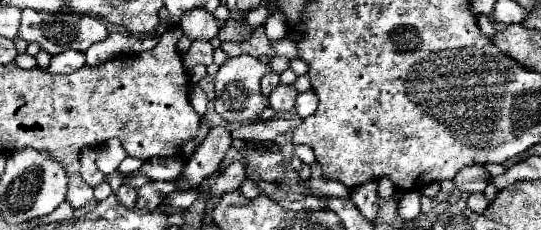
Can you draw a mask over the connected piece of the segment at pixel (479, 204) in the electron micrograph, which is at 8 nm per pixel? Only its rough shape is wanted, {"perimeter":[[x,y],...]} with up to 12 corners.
{"perimeter":[[471,194],[467,206],[473,212],[483,214],[487,200],[483,194]]}

